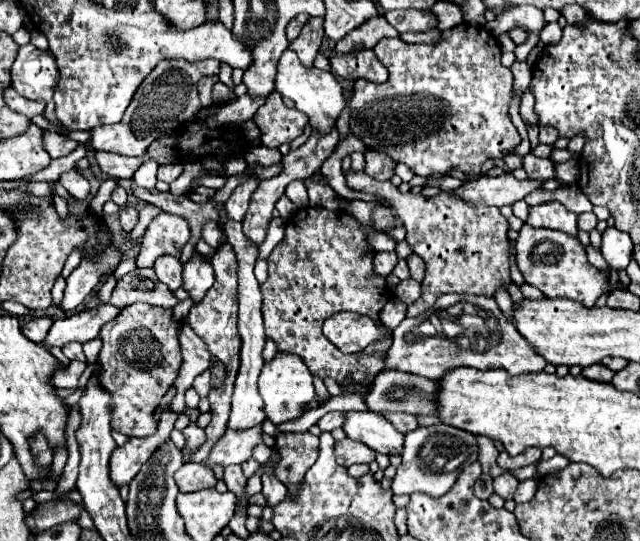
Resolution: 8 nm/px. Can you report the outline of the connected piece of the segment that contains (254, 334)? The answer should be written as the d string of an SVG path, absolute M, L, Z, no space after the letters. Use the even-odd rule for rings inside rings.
M223 204L217 208L219 222L223 222L223 232L227 236L227 242L233 246L239 258L239 336L241 336L241 366L237 372L235 388L233 388L233 402L231 402L231 418L229 428L233 430L245 430L261 424L265 420L263 414L263 400L257 390L259 374L265 366L263 360L263 348L265 348L265 326L261 316L261 290L259 282L253 276L253 266L257 262L257 246L251 246L251 242L241 232L241 222L227 222L227 210L223 210Z

